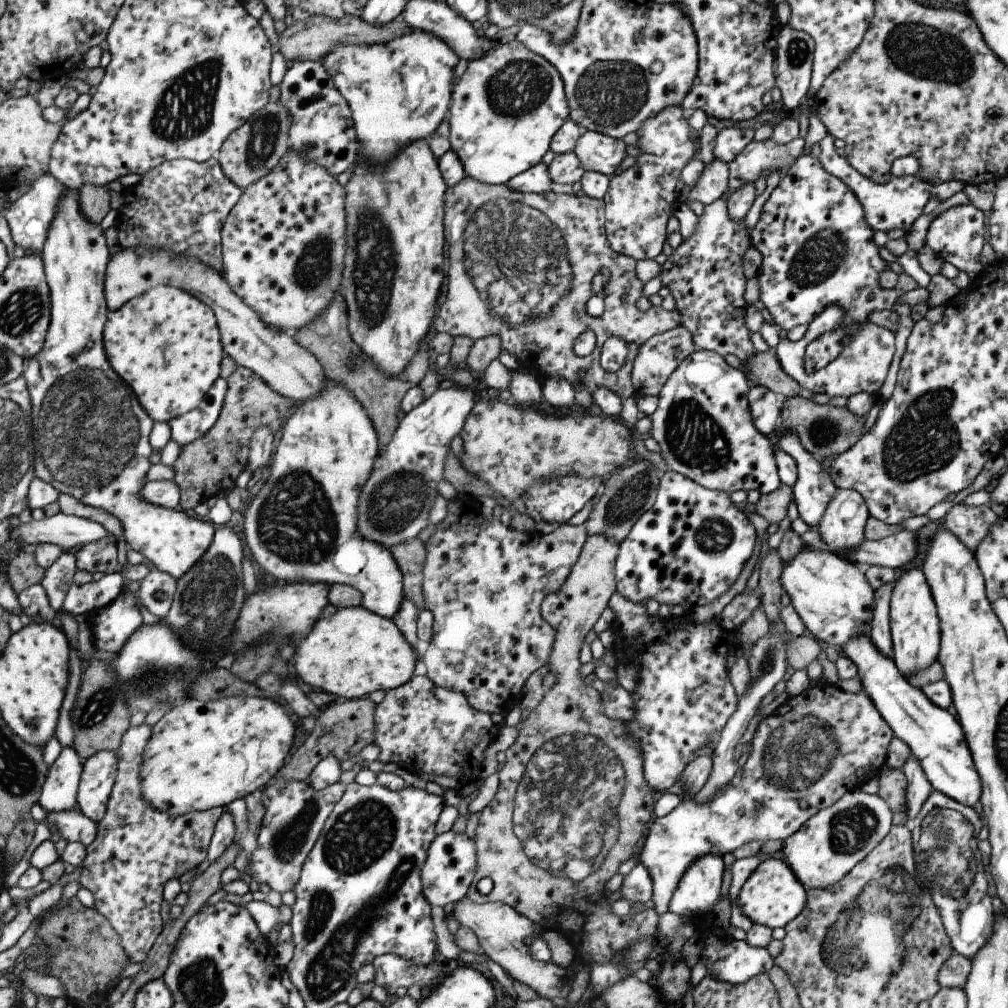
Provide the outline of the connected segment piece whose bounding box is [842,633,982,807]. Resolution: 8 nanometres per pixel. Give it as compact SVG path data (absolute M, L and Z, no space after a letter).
M868 633L852 638L842 649L845 656L856 664L863 690L872 699L893 734L908 744L932 788L966 806L972 807L980 801L982 781L959 720L948 709L936 706L922 689L912 686L900 674L894 661L876 650Z

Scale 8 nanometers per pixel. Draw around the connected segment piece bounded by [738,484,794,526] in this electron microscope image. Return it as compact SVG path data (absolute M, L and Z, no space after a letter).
M781 484L772 494L759 495L756 504L747 501L738 506L746 512L755 512L766 518L769 524L780 524L788 516L788 508L793 498L793 487Z

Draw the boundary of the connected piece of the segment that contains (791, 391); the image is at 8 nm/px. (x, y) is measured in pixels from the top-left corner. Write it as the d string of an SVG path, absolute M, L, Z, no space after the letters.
M772 348L766 352L756 352L744 364L744 369L748 373L747 379L752 386L762 386L781 398L798 397L801 386L782 370L775 354L776 351Z

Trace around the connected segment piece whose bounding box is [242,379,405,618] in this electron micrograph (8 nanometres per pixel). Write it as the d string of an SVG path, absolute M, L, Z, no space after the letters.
M326 379L324 390L316 398L294 407L281 432L282 438L272 457L268 480L244 512L242 528L252 558L260 568L282 582L353 586L361 592L362 606L366 610L394 618L405 598L401 570L391 551L358 534L358 494L374 470L379 455L378 435L364 406L344 384Z

